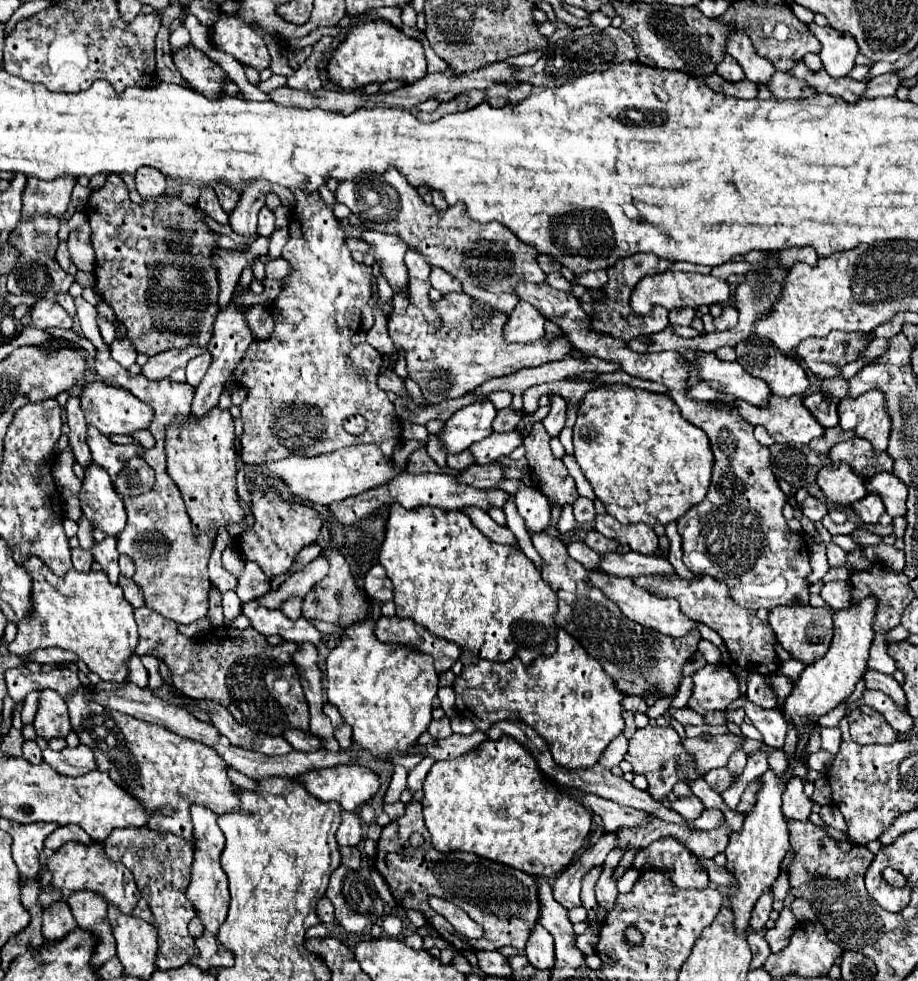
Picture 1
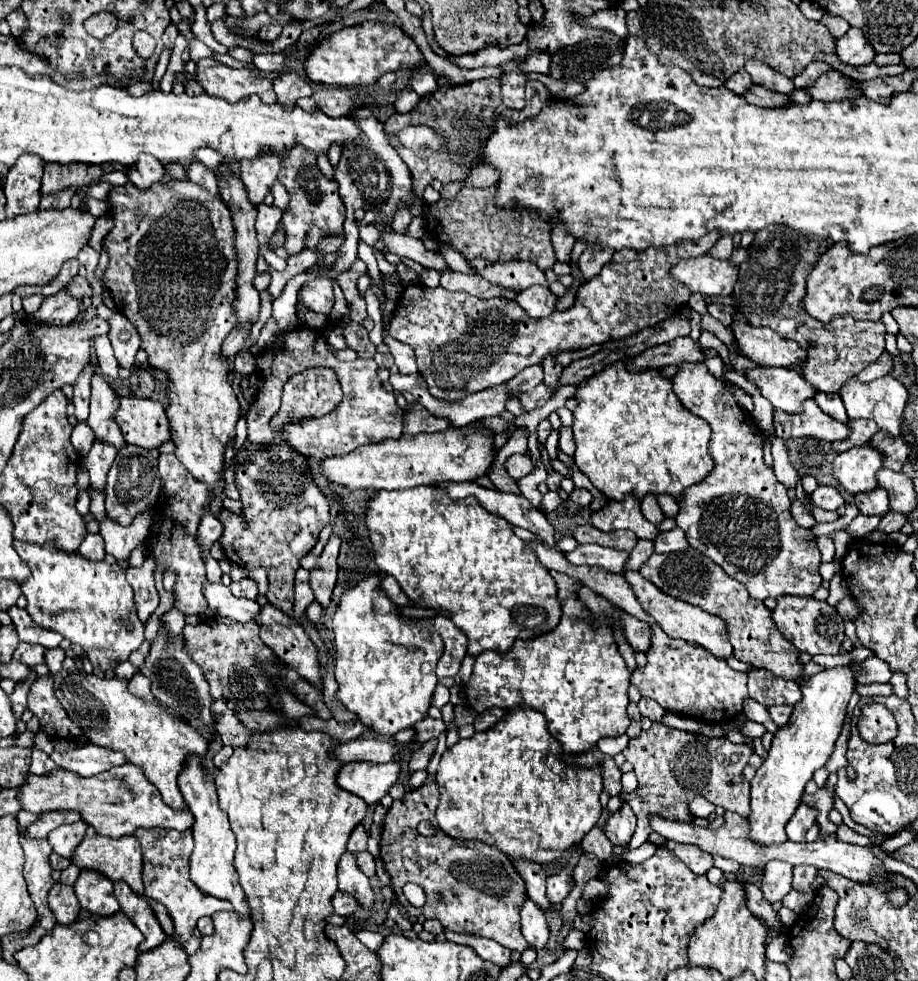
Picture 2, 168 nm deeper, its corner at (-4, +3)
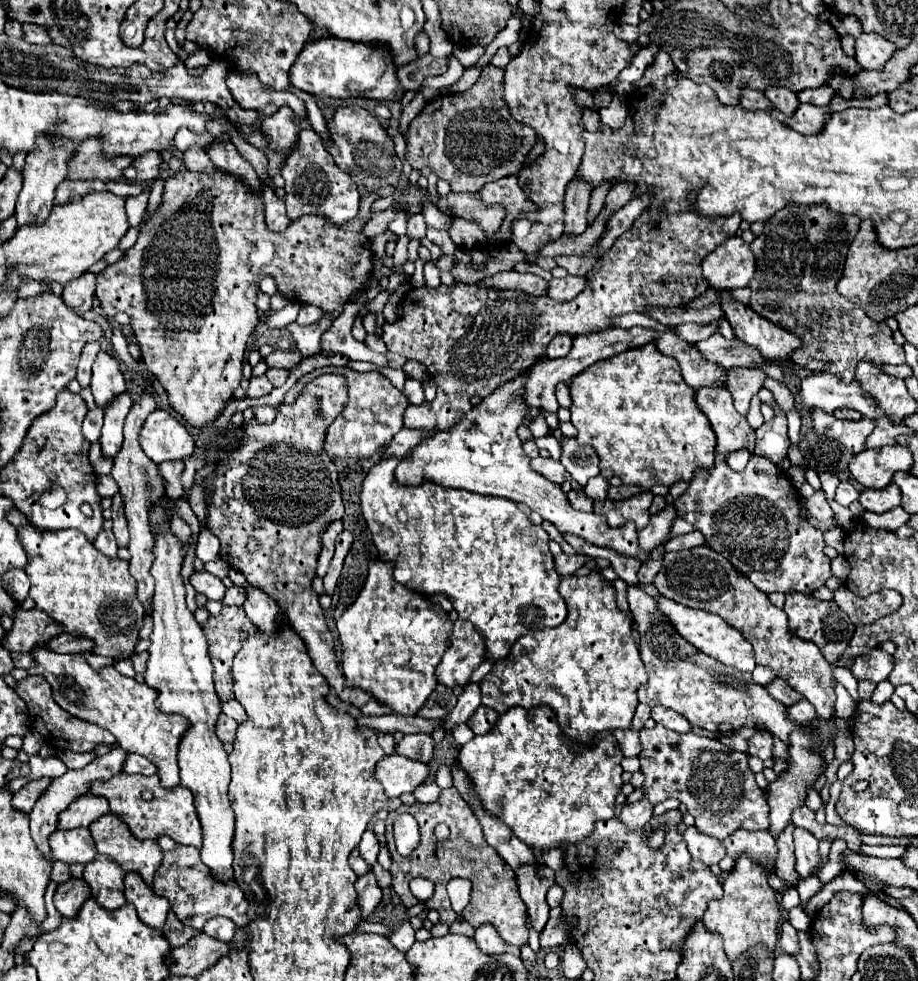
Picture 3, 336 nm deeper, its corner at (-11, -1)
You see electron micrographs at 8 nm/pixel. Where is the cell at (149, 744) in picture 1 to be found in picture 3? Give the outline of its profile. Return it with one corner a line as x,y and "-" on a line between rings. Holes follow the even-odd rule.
36,646
36,650
32,650
30,654
36,660
36,666
28,668
28,674
40,674
46,678
46,682
52,686
52,694
54,694
54,700
58,706
62,706
68,714
72,714
84,722
90,722
90,724
96,724
100,728
110,730
116,736
116,742
122,750
140,754
140,756
148,758
150,762
154,762
158,766
158,776
160,776
164,788
174,788
180,784
176,754
178,754
180,738
188,730
190,722
186,718
182,718
180,714
160,712
154,706
154,700
156,700
154,688
140,684
134,678
122,676
114,666
104,666
102,670
94,670
82,654
58,654
58,652
52,652
48,646

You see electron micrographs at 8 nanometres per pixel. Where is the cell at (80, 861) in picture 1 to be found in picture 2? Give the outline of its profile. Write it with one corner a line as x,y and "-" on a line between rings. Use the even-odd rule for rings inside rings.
87,826
87,832
81,840
81,844
75,848
71,862
81,868
81,870
95,870
99,874
103,874
105,878
109,878
111,882
123,880
131,886
131,890
139,896
143,896
143,882
141,882
141,846
133,836
127,838
105,838
99,836
95,830
91,830
91,826

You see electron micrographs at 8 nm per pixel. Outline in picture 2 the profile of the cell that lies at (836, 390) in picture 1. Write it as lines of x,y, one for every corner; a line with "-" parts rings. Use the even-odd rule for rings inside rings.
885,352
877,362
869,364
857,378
859,378
861,382
871,382
871,380
875,380
875,378
887,376
887,372
889,372
891,368
893,368
893,358

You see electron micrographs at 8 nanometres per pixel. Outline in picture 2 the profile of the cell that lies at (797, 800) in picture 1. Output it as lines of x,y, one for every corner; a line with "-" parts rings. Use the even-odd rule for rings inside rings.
801,802
787,824
787,836
791,842
805,842
805,832
815,824
817,808

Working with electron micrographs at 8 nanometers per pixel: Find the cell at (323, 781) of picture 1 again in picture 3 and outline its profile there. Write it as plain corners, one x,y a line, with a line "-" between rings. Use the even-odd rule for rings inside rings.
384,756
378,762
378,768
374,772
374,778
382,782
386,794
390,798
400,796
404,792
414,792
420,784
424,784
430,776
428,764
422,764
418,760
410,760
406,756

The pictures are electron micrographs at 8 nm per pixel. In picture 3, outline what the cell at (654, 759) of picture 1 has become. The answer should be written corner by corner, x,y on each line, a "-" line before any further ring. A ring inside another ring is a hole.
662,724
652,730
640,730
642,752
640,764
646,776
646,798
658,804
666,798
676,798
686,804
696,818
696,828
722,840
734,830
768,830
768,804
764,792
754,782
754,772
748,768
744,752
734,752
722,742
694,732
678,734

